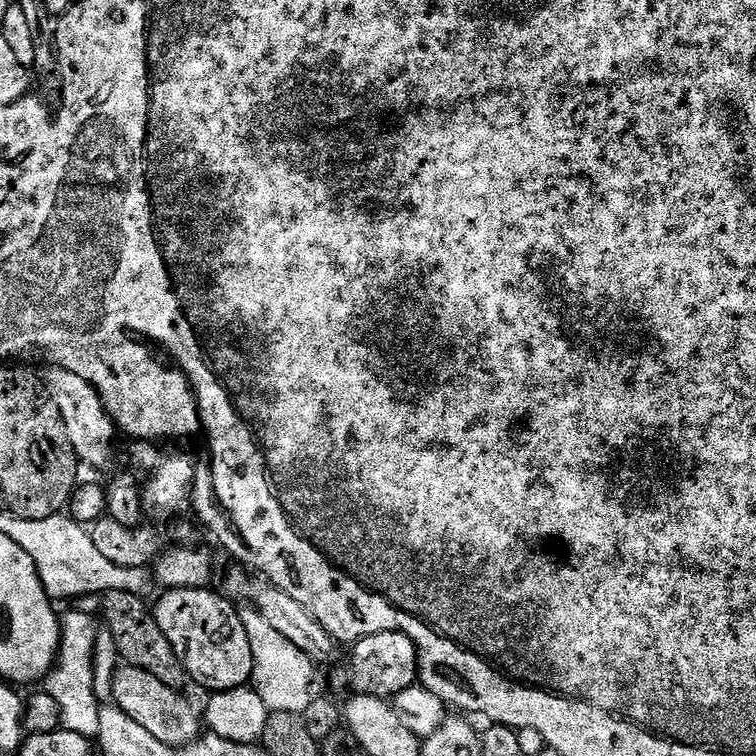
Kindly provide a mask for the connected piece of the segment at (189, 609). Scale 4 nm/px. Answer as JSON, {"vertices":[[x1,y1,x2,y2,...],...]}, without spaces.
{"vertices":[[169,588,163,593,157,604,154,604,154,615,162,634,170,642,174,654,182,662,187,679,204,688,209,693,234,690,247,685,252,678,252,651,250,638,246,634,246,626,242,622,237,605,232,605,224,596,212,592,208,588]]}

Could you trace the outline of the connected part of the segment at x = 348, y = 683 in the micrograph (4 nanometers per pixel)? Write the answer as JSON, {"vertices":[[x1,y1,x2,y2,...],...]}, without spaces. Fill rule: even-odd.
{"vertices":[[383,632,370,634,355,641,352,661,345,668,340,668,332,676,332,684,336,688,352,688,353,693,366,696,390,698,396,693,406,690,417,683,418,665,416,647,406,634,401,632]]}

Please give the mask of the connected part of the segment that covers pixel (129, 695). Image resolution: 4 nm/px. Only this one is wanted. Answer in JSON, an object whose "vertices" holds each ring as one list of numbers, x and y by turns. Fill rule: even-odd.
{"vertices":[[121,665,112,682,112,696,115,707,122,709,133,718,138,726,143,726,158,741,182,748,199,739,202,732,202,720,193,706,174,688,166,686,154,674,132,665]]}

